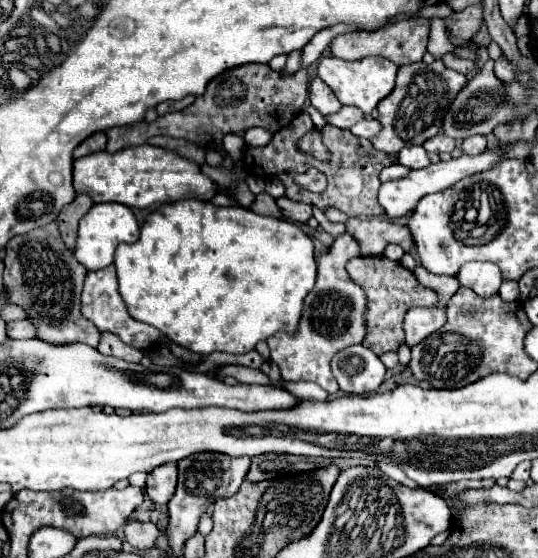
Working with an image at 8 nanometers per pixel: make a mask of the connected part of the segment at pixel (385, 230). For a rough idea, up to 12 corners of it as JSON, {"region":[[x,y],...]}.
{"region":[[349,217],[347,233],[361,255],[381,255],[385,245],[411,249],[403,225]]}

